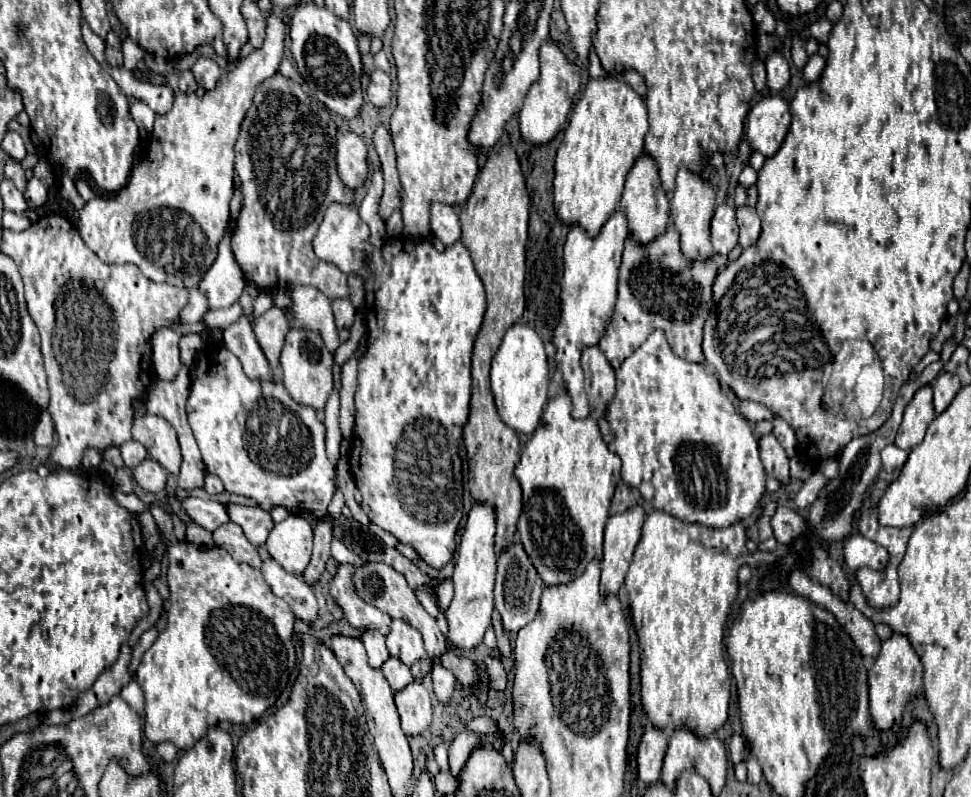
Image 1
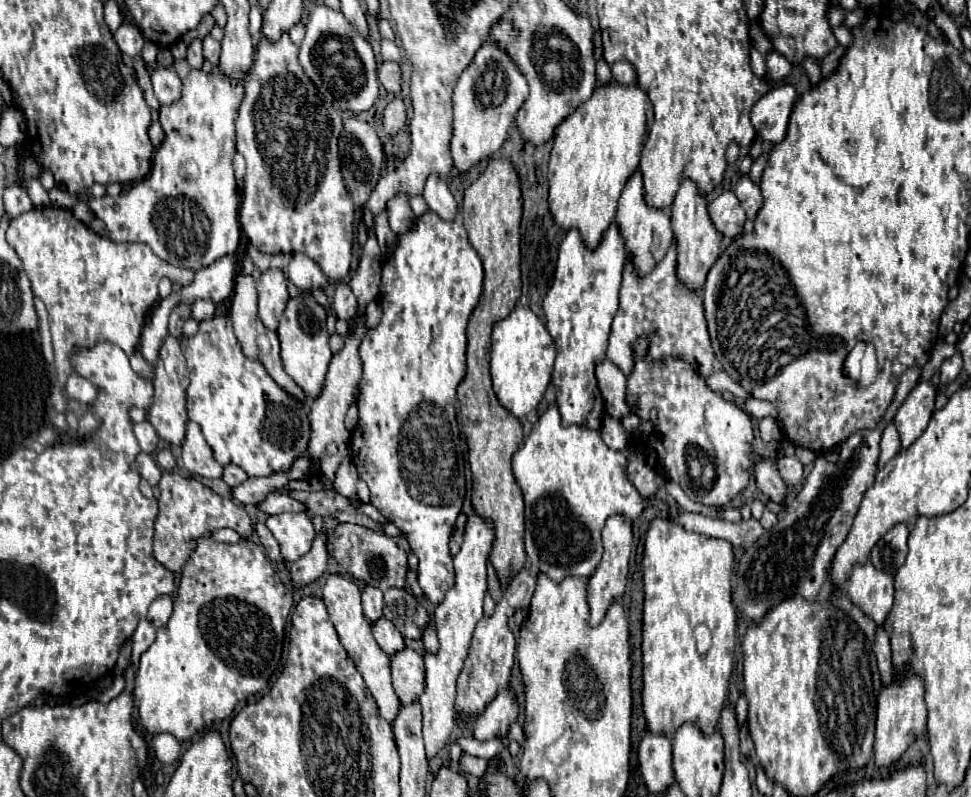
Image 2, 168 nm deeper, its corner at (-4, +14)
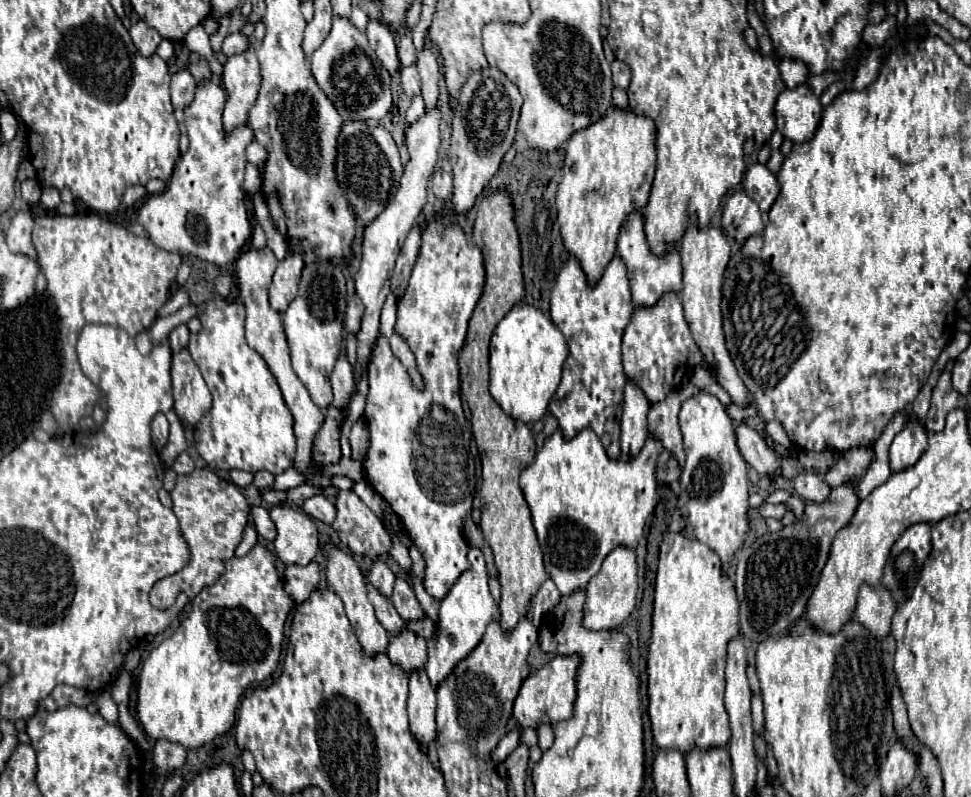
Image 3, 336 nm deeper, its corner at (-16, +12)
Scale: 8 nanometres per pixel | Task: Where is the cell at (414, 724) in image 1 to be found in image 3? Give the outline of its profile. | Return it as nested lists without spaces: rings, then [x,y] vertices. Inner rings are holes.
[[[406,625],[402,631],[388,641],[388,657],[392,663],[400,663],[404,671],[412,671],[412,667],[424,667],[426,655],[426,639],[412,633]]]

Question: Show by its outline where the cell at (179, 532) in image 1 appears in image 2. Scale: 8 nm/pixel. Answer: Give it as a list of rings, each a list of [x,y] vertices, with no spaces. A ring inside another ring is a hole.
[[[166,471],[160,479],[160,499],[158,499],[158,517],[154,523],[154,557],[172,573],[180,573],[188,553],[192,553],[196,537],[210,535],[216,529],[230,527],[242,539],[252,539],[254,527],[244,511],[244,507],[236,505],[230,497],[220,497],[208,487],[204,487],[198,479],[186,479],[178,473]]]

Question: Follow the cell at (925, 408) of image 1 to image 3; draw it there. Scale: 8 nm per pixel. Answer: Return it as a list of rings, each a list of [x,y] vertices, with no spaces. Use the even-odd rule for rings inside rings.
[[[918,419],[910,423],[906,429],[902,429],[890,445],[888,459],[892,473],[912,467],[926,449],[928,449],[928,431],[924,429],[924,423]]]

